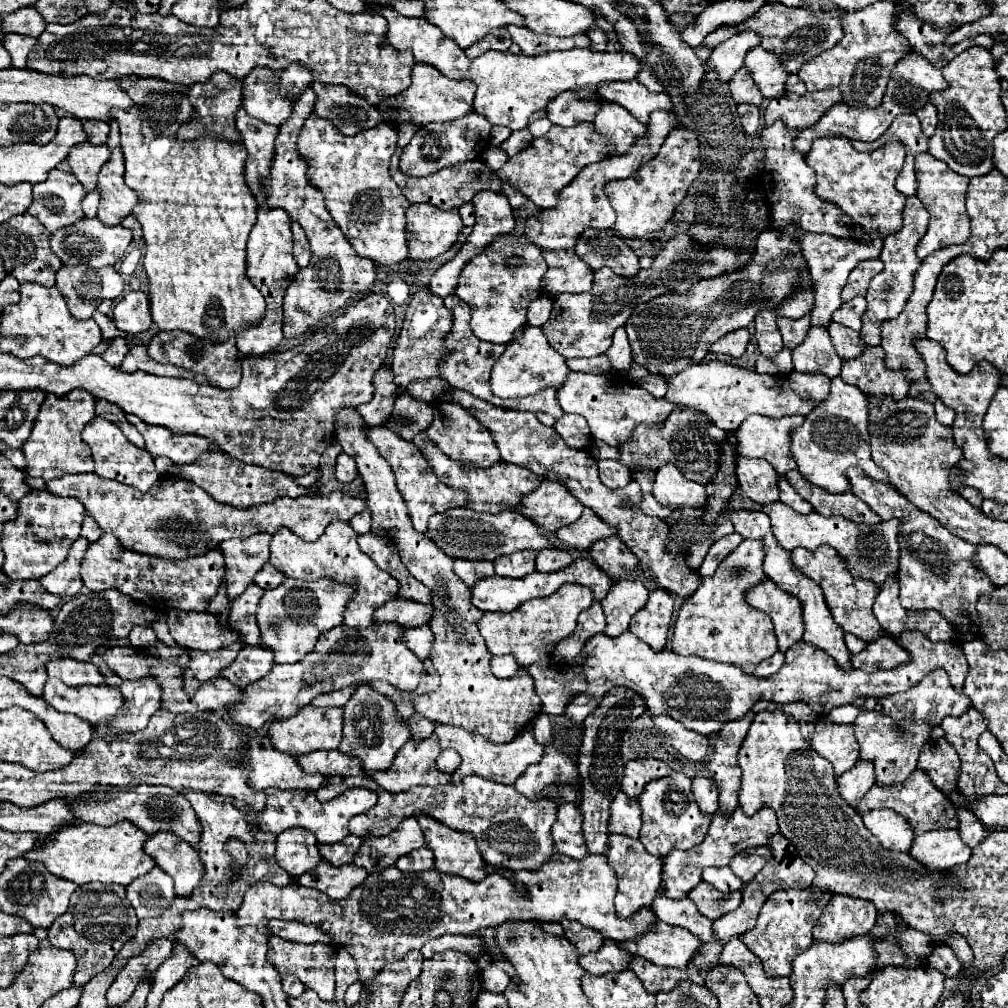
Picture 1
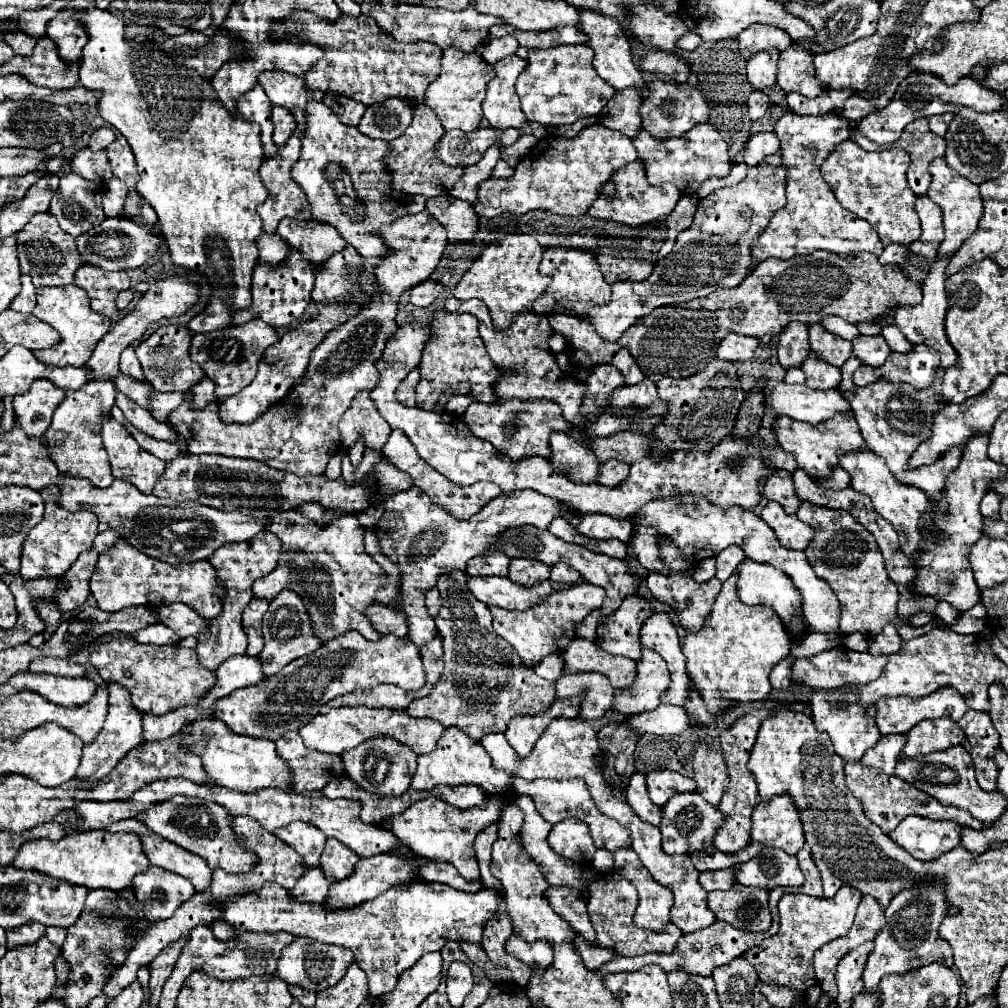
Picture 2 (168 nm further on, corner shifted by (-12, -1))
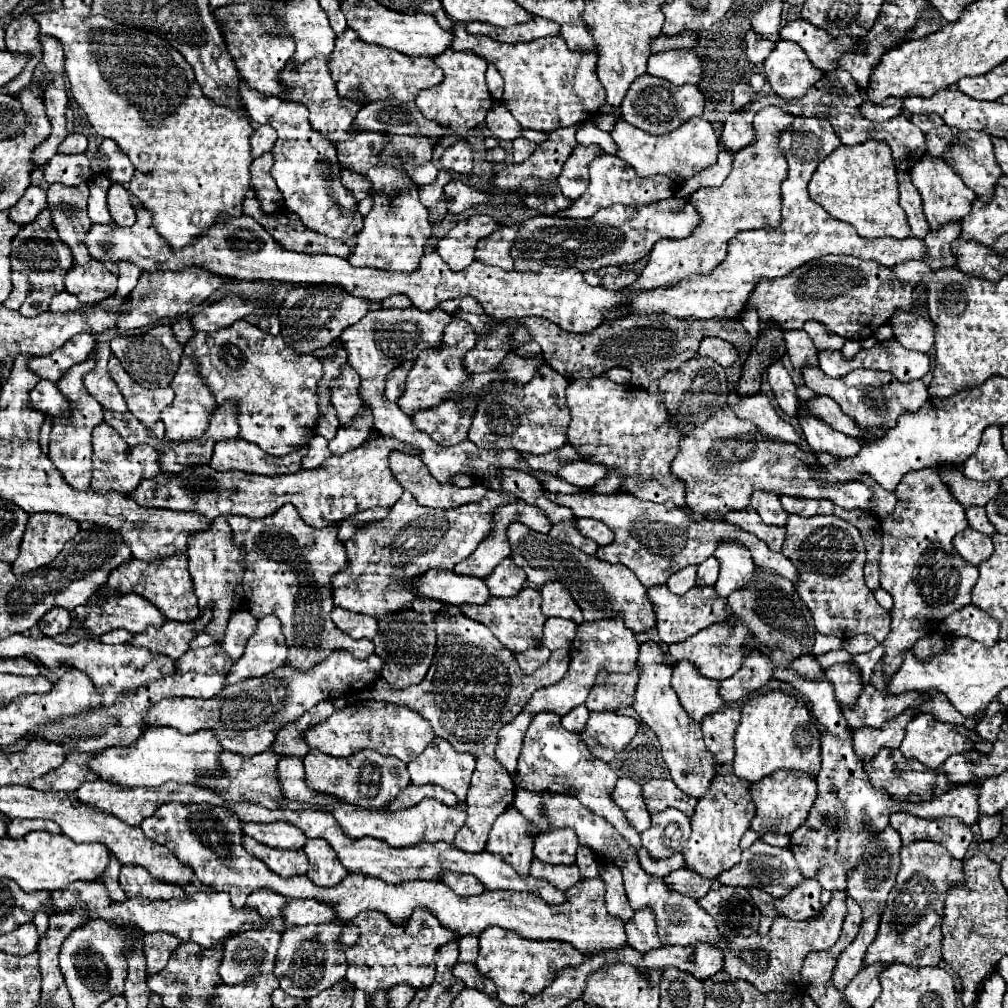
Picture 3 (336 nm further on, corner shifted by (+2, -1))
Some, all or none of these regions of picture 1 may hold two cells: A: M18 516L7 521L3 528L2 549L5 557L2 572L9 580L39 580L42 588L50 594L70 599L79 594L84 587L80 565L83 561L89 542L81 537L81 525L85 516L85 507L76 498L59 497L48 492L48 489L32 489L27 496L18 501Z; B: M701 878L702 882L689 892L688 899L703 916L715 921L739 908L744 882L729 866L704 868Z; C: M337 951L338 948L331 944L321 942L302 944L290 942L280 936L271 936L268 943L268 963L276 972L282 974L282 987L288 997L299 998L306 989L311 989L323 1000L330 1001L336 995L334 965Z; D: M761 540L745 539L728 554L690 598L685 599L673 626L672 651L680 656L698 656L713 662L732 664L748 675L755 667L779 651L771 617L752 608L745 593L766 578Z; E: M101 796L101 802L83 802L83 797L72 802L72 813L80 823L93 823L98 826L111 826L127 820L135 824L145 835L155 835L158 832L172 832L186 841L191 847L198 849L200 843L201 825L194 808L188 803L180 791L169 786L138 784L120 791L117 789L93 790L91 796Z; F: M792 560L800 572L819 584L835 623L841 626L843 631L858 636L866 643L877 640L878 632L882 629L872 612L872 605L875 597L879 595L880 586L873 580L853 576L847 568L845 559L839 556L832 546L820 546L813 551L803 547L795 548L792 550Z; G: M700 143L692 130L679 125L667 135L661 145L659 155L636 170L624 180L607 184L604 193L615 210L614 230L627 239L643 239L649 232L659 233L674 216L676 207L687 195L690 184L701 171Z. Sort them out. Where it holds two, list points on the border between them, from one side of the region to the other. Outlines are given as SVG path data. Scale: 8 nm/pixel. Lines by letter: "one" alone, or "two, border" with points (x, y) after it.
A: two, border (80, 537), (69, 547), (66, 558), (53, 570), (38, 579)
B: two, border (702, 882), (707, 881), (721, 891), (741, 889)
C: two, border (282, 975), (294, 975), (306, 988)
D: one
E: one
F: one
G: one

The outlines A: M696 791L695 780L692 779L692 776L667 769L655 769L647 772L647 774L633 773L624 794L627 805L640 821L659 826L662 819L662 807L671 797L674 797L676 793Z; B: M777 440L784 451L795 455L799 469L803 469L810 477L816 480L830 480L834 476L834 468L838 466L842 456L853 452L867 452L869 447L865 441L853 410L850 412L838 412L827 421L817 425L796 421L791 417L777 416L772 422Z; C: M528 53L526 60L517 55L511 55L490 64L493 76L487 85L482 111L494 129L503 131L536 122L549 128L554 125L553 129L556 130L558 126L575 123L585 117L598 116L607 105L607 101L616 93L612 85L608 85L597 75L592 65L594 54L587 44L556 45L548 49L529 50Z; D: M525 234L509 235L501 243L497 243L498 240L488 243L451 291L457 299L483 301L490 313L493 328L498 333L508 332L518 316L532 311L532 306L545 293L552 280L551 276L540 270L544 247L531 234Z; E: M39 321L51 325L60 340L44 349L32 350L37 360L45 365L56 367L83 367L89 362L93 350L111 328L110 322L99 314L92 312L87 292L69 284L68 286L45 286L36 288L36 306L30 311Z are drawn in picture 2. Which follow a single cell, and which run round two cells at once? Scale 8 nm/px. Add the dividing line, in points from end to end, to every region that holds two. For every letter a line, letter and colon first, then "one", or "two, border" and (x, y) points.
A: two, border (645, 774), (644, 778), (648, 797), (661, 808)
B: one
C: two, border (526, 59), (527, 66), (516, 78), (514, 87), (520, 101), (520, 109), (529, 122)
D: one
E: one

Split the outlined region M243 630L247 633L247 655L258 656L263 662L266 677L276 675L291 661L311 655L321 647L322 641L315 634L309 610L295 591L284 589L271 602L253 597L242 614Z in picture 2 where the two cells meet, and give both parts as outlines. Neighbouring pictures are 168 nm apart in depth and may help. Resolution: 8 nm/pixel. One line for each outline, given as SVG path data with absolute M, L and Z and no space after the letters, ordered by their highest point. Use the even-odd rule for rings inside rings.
M284 589L269 602L269 608L262 619L264 647L259 653L266 677L276 675L291 661L311 655L321 647L322 641L315 634L309 610L295 591Z
M255 596L251 599L251 602L245 606L242 614L242 625L248 637L247 655L259 656L259 653L263 650L264 637L262 619L268 608L269 602Z

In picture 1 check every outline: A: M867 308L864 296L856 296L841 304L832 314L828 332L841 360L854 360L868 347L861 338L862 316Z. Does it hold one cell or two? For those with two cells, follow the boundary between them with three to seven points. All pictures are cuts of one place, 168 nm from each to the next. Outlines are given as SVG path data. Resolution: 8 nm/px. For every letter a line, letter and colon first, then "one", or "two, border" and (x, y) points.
A: two, border (831, 321), (845, 326), (859, 331)

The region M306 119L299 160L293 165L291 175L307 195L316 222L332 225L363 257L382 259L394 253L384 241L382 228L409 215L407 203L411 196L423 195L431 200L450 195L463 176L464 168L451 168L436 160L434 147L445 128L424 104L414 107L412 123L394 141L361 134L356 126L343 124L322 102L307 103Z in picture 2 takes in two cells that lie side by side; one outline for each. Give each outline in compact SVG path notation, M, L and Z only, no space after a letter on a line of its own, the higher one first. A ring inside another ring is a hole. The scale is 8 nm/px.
M322 102L307 103L306 119L299 160L293 165L291 175L303 189L304 195L307 195L316 222L332 225L332 228L339 232L339 236L363 257L382 259L390 256L394 249L386 245L382 228L389 227L401 217L409 215L407 203L412 200L409 195L395 190L392 186L394 173L391 173L390 165L386 163L386 158L392 153L390 141L372 139L361 134L356 126L343 124L336 113Z
M424 104L414 107L412 123L405 129L403 135L390 141L392 153L386 158L386 163L390 165L391 173L394 173L392 186L394 189L406 195L423 195L431 200L434 197L450 195L455 183L461 179L464 168L451 168L443 162L436 160L434 147L437 139L445 133L445 128L441 126L441 121L431 108Z

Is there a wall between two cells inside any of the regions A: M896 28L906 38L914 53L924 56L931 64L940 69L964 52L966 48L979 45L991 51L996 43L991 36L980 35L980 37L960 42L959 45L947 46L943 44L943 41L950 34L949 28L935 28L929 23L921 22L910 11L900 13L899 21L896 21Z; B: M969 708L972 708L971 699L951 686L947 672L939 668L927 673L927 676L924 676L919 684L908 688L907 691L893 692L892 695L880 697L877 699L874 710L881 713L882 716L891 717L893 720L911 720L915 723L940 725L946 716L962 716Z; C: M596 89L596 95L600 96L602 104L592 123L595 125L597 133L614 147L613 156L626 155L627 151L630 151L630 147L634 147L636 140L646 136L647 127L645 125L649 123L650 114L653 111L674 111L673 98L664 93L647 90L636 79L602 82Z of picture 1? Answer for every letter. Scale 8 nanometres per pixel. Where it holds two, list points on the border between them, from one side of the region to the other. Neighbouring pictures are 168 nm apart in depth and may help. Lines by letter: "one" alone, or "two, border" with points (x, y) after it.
A: one
B: one
C: two, border (602, 101), (608, 100), (618, 103), (644, 126)

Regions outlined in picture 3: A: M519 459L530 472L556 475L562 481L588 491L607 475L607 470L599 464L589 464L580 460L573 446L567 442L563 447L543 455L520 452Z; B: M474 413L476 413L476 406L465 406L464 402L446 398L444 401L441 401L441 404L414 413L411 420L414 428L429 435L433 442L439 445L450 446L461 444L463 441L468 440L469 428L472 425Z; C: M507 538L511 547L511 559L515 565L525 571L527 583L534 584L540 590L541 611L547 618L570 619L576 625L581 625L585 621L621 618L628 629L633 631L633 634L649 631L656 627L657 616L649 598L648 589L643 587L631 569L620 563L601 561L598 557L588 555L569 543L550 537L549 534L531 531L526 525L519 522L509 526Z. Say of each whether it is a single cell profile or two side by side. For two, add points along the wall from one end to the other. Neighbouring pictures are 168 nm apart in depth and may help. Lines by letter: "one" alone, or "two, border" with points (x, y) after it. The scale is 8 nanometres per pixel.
A: two, border (579, 460), (565, 462), (556, 471), (556, 474)
B: one
C: two, border (539, 589), (550, 581), (559, 582), (573, 599), (585, 620)

